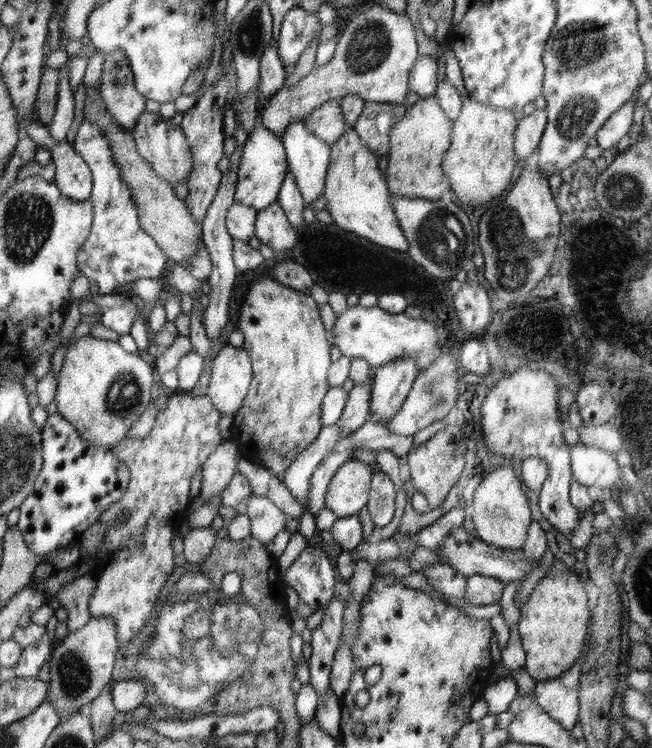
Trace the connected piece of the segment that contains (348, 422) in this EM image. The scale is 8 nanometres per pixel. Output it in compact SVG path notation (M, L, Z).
M374 368L370 369L370 383L365 385L354 385L354 387L348 391L348 398L344 412L338 419L338 428L342 432L342 437L350 436L354 434L356 430L359 430L368 418L368 411L371 406L371 381L374 377Z

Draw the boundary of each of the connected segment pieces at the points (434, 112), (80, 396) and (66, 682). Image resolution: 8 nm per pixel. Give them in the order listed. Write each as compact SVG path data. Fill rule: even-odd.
M435 95L420 97L408 107L406 116L401 118L390 135L391 148L387 154L388 166L384 176L391 194L410 199L440 199L450 187L442 162L454 138L454 124L442 110Z
M88 334L66 350L57 382L58 413L92 446L108 450L126 439L130 428L150 408L154 370L148 362L138 362L134 353L128 354L118 342Z
M92 616L90 622L82 628L69 632L63 639L56 641L49 658L50 693L47 694L46 700L53 704L62 719L67 713L76 713L79 709L86 710L108 686L108 682L112 680L119 647L118 626L115 626L115 618L111 616Z

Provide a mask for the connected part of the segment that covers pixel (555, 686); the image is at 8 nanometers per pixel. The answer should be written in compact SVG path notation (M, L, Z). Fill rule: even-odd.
M580 654L576 666L558 678L538 681L534 691L538 706L569 731L579 722L579 678L584 662L585 654Z

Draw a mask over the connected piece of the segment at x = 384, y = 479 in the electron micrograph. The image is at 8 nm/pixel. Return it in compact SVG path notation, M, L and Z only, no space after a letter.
M376 470L371 478L370 500L367 502L373 521L387 523L394 518L396 492L390 477L384 471Z

